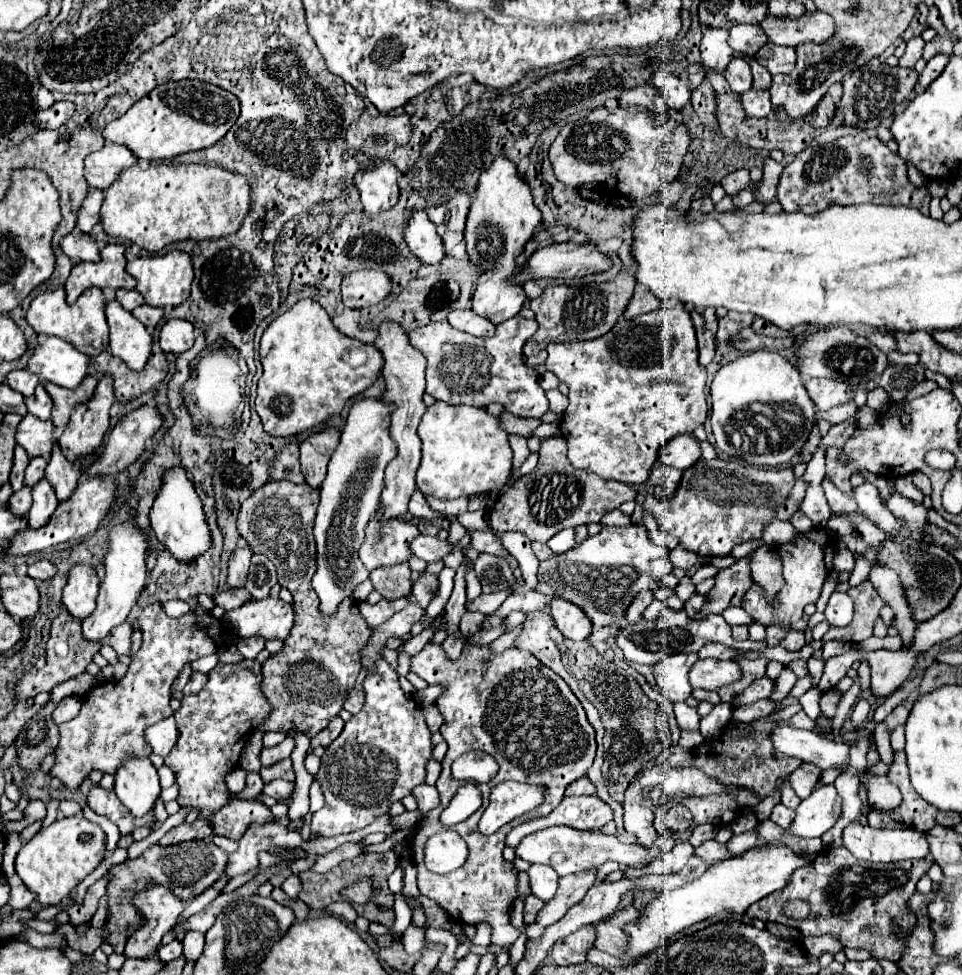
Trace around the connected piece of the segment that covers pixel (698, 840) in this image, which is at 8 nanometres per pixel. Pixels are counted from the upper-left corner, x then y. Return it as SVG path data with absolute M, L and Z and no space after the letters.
M704 824L697 826L694 828L689 842L694 848L696 848L702 843L713 839L717 831L717 827L714 827L712 824Z

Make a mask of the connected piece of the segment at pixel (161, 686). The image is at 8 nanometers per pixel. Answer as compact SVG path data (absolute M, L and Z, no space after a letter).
M152 604L148 608L142 610L140 618L138 618L138 626L142 632L142 646L136 652L136 656L132 656L132 664L126 672L126 676L122 680L110 680L104 682L100 686L94 686L82 702L80 714L76 718L72 718L66 724L60 724L60 744L56 748L56 766L52 768L52 774L56 778L60 778L64 782L66 790L76 792L80 788L80 784L90 776L92 770L100 770L106 774L116 774L116 770L130 758L146 758L150 754L150 746L144 742L144 730L168 716L172 716L172 708L170 708L170 686L172 680L184 670L186 664L192 664L194 660L208 656L208 654L216 654L220 646L224 644L232 644L236 646L240 638L228 634L228 630L224 628L224 624L210 614L210 610L206 610L202 604L194 604L194 608L184 614L182 618L168 618L162 610L160 604Z

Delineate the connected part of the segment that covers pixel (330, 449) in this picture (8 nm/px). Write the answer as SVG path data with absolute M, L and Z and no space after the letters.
M326 428L320 434L314 434L300 444L302 474L310 488L320 488L326 476L328 460L334 454L338 442L340 442L340 432L336 428Z

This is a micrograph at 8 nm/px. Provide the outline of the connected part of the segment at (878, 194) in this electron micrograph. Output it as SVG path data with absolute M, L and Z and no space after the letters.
M866 132L856 136L844 136L824 146L810 146L794 156L780 174L776 200L784 212L814 214L832 204L886 204L886 206L910 206L928 214L930 194L926 188L916 188L908 180L906 162L888 150L884 142Z

